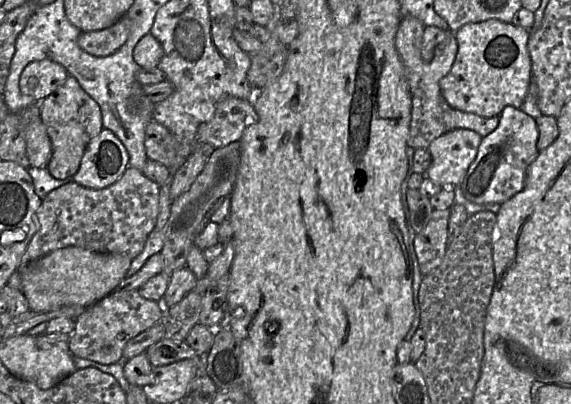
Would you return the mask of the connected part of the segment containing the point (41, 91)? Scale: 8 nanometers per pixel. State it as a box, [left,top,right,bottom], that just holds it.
[19,60,68,103]

